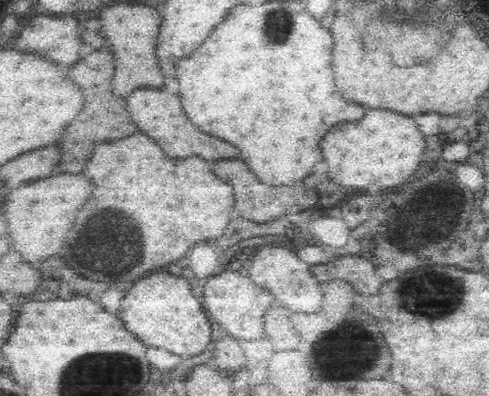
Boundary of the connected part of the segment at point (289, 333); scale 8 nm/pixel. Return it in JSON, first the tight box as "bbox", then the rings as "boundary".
{"bbox":[264,305,298,351],"boundary":[[[270,305],[264,315],[264,333],[272,339],[272,343],[278,351],[280,349],[294,349],[298,343],[296,329],[292,327],[288,315],[290,315],[288,309],[276,307],[276,305]]]}

